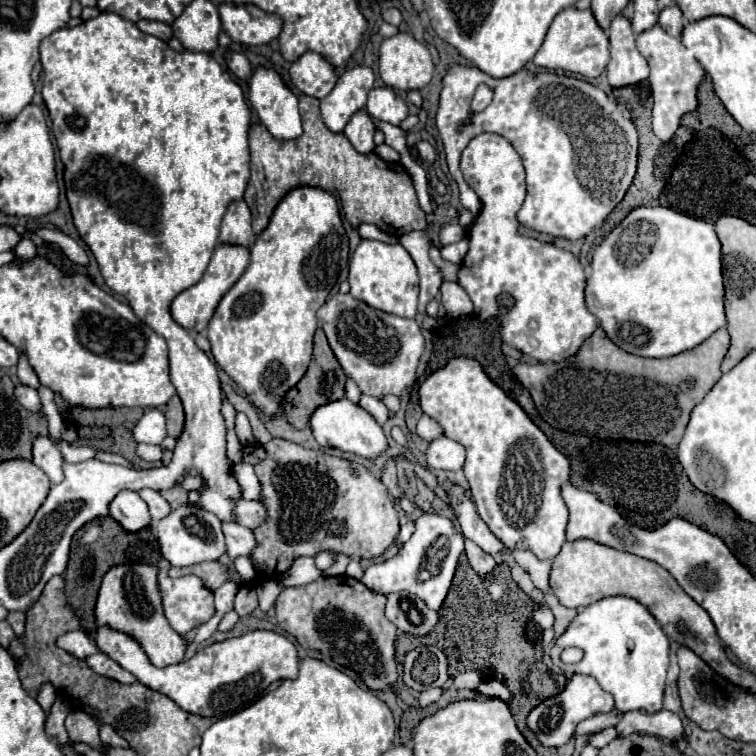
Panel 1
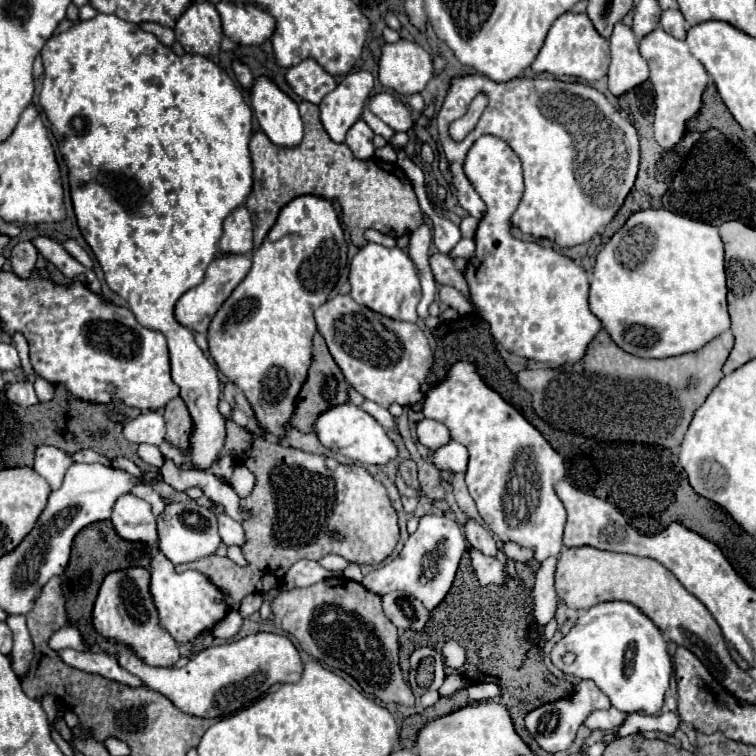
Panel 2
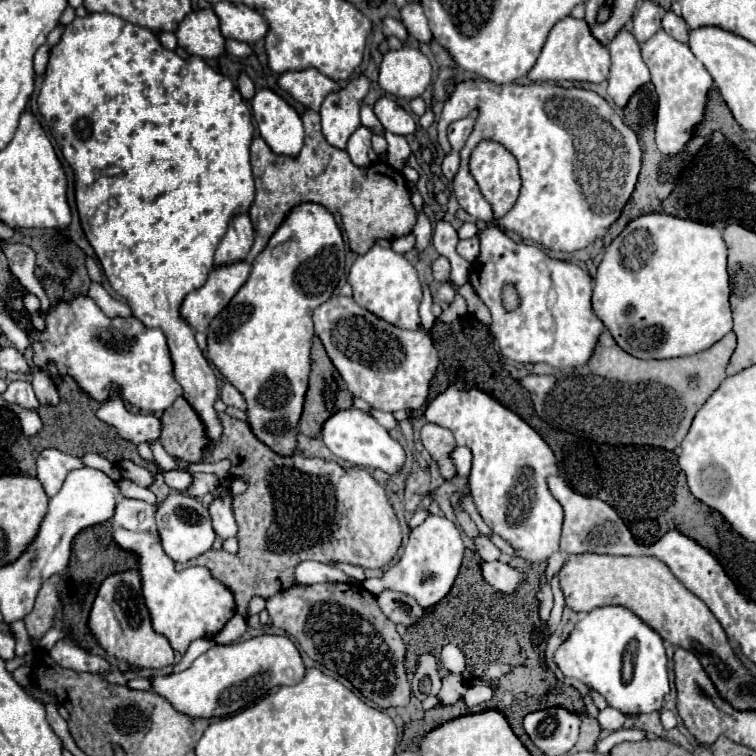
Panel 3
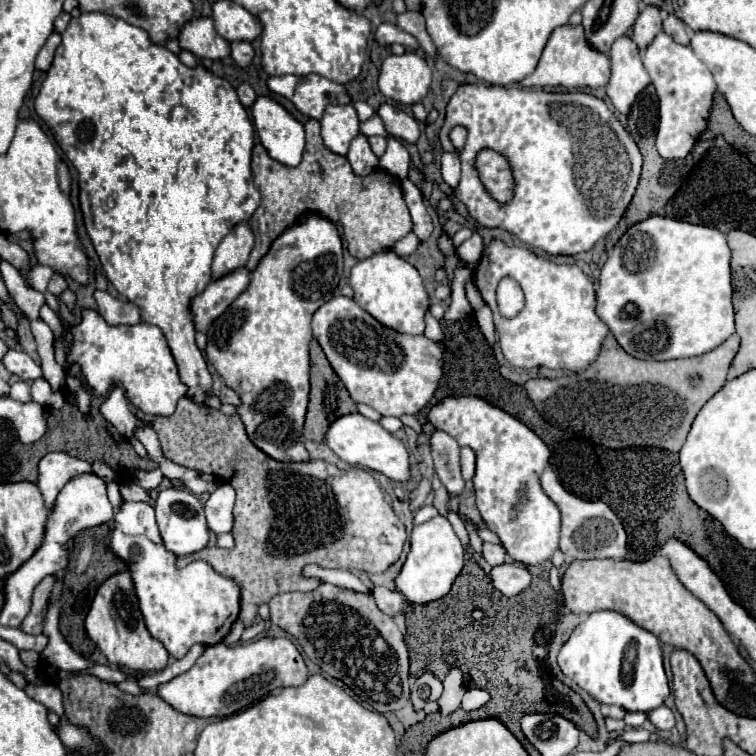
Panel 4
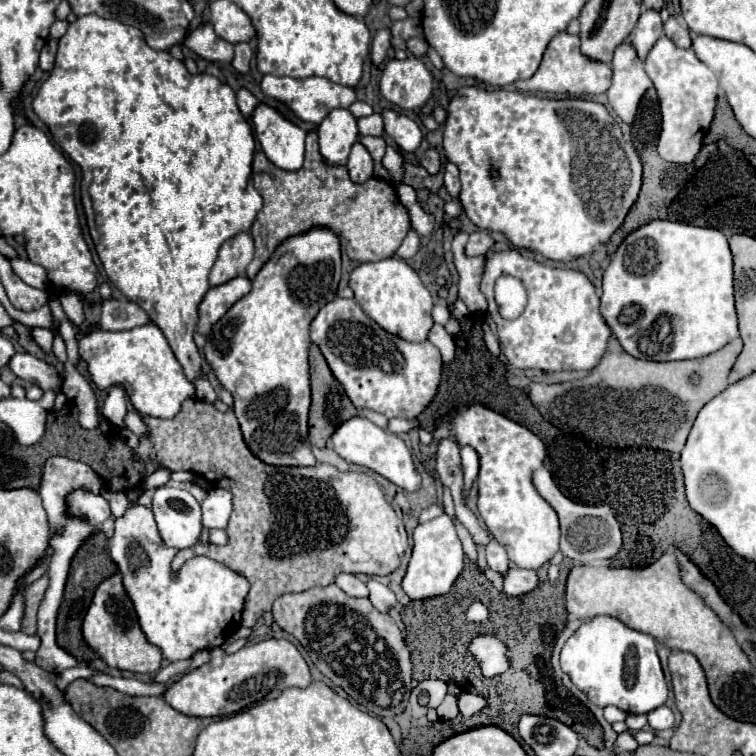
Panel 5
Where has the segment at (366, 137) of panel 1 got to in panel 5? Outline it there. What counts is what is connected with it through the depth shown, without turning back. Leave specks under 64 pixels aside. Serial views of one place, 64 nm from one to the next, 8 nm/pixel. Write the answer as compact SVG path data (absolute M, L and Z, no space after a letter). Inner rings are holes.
M356 142L352 146L352 152L350 152L350 158L348 158L346 166L348 166L348 172L350 172L350 180L354 184L362 184L368 178L372 178L374 164L372 164L372 158L370 158L368 150L360 142Z

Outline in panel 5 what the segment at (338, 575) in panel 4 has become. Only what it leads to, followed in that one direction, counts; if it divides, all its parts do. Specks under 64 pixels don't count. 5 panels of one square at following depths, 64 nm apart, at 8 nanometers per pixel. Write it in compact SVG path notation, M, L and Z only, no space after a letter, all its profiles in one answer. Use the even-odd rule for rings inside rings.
M340 574L336 578L336 584L352 598L366 598L368 596L368 588L366 584L358 578L358 576L352 576L352 574Z

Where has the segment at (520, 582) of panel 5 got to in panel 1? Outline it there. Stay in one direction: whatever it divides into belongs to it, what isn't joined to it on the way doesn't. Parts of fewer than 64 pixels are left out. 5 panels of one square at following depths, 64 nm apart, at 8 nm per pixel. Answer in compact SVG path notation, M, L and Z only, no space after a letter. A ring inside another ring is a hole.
M466 540L466 554L468 554L468 562L474 568L474 572L478 572L482 578L492 576L492 572L496 568L496 560L492 556L488 556L482 548L478 548L470 540Z

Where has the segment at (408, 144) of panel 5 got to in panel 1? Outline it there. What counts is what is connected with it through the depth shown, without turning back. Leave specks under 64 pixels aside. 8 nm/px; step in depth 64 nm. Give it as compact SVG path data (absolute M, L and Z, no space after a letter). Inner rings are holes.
M374 88L368 94L366 108L370 116L394 126L400 126L400 122L408 116L406 102L392 88Z

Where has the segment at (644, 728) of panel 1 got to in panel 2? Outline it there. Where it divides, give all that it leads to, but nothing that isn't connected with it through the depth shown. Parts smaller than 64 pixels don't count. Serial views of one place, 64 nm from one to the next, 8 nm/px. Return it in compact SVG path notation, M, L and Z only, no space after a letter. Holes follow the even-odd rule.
M664 712L662 716L654 718L652 722L654 722L654 730L664 732L664 734L672 734L672 732L678 728L680 718L678 718L678 714L674 714L674 712Z

